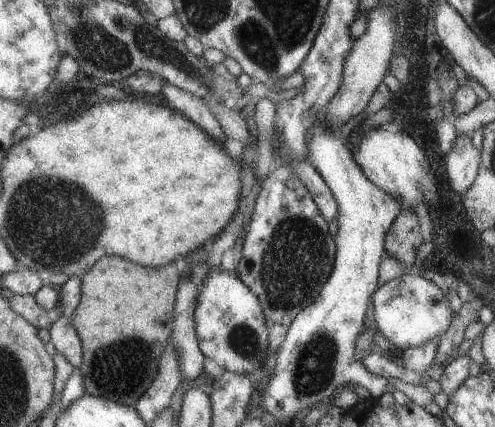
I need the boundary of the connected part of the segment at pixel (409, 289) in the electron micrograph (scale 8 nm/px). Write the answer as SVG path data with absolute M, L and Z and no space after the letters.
M405 275L381 284L372 302L378 330L401 350L423 346L435 337L445 339L445 334L454 321L455 313L449 306L445 292L435 282L420 275Z

